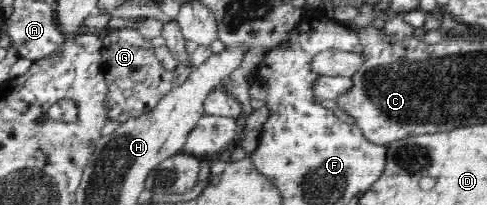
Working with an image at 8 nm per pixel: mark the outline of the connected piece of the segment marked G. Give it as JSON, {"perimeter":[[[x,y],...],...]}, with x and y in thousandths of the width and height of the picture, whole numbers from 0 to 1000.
{"perimeter":[[[277,141],[224,146],[207,190],[211,205],[207,332],[214,356],[222,454],[214,483],[218,590],[246,590],[285,571],[310,541],[337,463],[357,424],[380,405],[396,341],[396,317],[366,307],[355,346],[345,346],[320,288],[308,205]]]}

